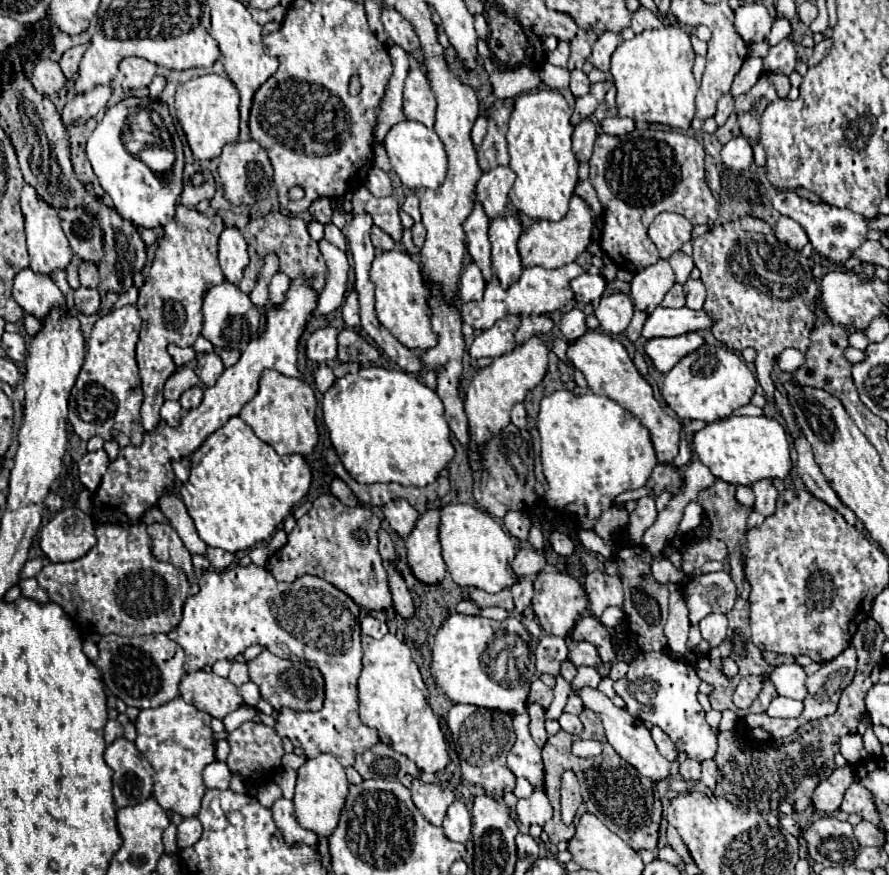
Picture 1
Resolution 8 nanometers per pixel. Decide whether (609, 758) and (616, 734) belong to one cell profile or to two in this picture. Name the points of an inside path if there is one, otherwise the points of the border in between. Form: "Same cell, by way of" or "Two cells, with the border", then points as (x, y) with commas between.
Two cells, with the border (597, 715), (604, 726), (605, 738), (608, 740), (608, 743), (624, 761), (627, 761), (635, 768)

